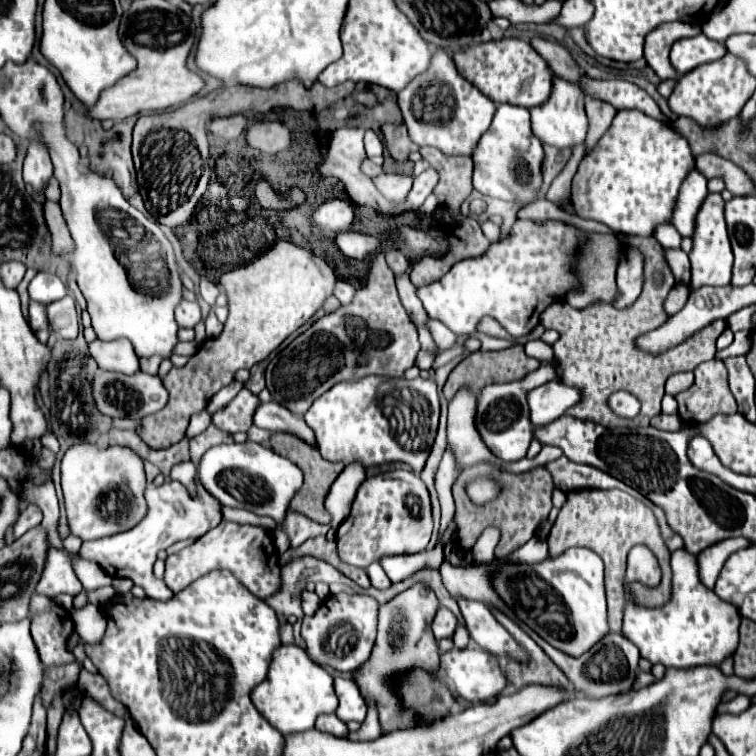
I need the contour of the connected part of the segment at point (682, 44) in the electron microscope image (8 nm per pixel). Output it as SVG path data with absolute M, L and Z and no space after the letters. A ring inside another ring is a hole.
M703 33L697 37L681 39L671 47L671 65L677 73L685 75L699 65L721 59L727 53L723 43L707 39Z

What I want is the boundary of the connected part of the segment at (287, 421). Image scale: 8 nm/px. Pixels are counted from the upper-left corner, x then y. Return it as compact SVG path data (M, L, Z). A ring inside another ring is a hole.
M277 401L259 403L255 409L255 415L253 415L253 423L261 429L271 431L271 433L277 433L277 431L289 431L293 435L297 433L309 445L315 445L313 443L313 431L309 431L303 417L293 415L291 411L287 411L287 407L279 405Z

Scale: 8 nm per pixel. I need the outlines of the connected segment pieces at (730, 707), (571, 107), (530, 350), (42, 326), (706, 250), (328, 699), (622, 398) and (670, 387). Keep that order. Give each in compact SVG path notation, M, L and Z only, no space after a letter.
M739 693L735 699L719 705L717 711L745 711L745 707L749 707L749 705L751 705L751 697Z
M555 77L555 89L553 89L553 95L549 97L549 101L545 101L541 107L531 109L533 133L537 135L537 139L541 143L547 143L547 145L563 151L563 149L573 149L573 147L581 145L587 137L587 127L589 127L589 121L585 115L581 91L577 91L577 87L573 87L571 83L565 83L563 79Z
M527 341L525 343L525 353L529 355L529 357L535 357L537 361L549 361L551 357L553 357L553 349L551 349L551 345L547 345L547 343L543 343L543 341Z
M31 301L31 305L29 305L29 325L31 325L33 333L37 335L37 339L41 339L41 343L47 343L49 321L47 321L47 307L45 305Z
M711 193L705 203L701 205L701 211L697 215L697 235L693 235L693 251L689 253L691 259L691 287L703 287L703 285L729 285L731 279L731 267L733 267L733 253L731 243L727 235L727 225L723 217L725 201L721 193Z
M283 645L273 663L269 665L267 679L253 689L253 703L257 711L283 735L305 733L315 729L319 715L333 715L337 711L337 695L333 689L333 677L297 645Z
M617 391L609 397L609 407L621 417L635 417L639 413L639 401L625 391Z
M675 373L667 379L665 393L676 396L693 383L693 373Z

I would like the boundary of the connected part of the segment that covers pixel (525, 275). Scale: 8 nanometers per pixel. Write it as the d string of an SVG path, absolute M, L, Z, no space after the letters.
M517 223L513 227L513 233L509 239L493 243L489 251L477 259L463 259L455 263L447 275L441 277L441 281L423 285L417 289L419 299L423 301L425 311L431 319L443 321L453 333L457 335L473 335L477 329L477 323L483 317L495 317L513 337L527 335L537 323L539 315L549 307L553 301L561 301L563 295L577 285L577 279L571 269L571 253L579 245L579 229L565 223Z

